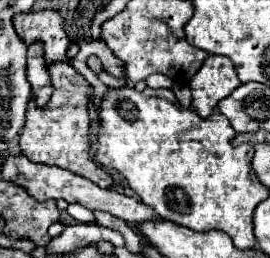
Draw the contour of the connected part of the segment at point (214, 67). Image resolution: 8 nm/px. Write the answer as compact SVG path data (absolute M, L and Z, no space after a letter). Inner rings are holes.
M209 55L189 83L193 93L191 107L199 117L207 119L215 111L217 103L231 95L239 85L239 77L235 75L235 67L231 67L231 61L219 55Z

